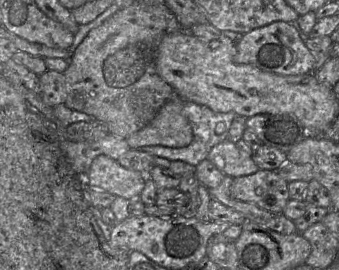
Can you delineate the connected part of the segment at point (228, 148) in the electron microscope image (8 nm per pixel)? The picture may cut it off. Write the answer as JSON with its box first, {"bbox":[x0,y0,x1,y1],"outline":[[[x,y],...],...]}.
{"bbox":[207,139,259,178],"outline":[[[227,139],[210,150],[207,160],[225,176],[232,178],[247,176],[259,170],[251,157],[243,156],[236,145]]]}

